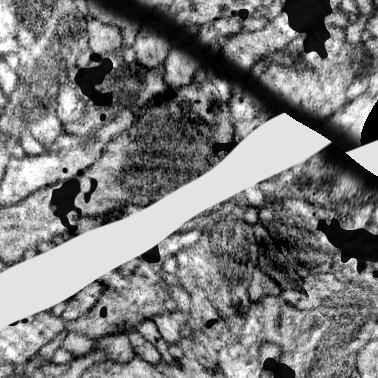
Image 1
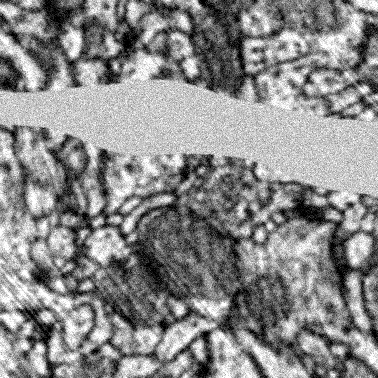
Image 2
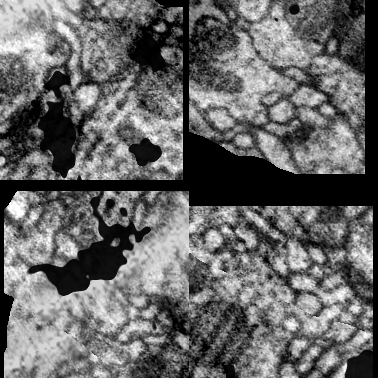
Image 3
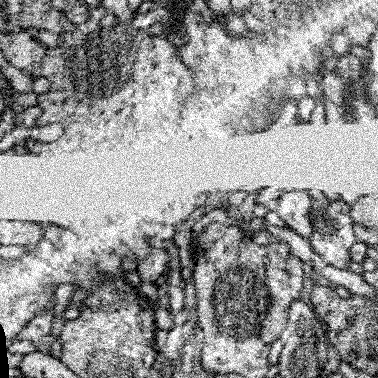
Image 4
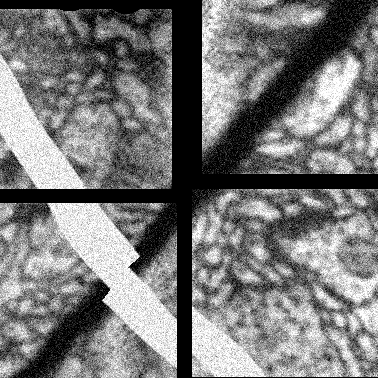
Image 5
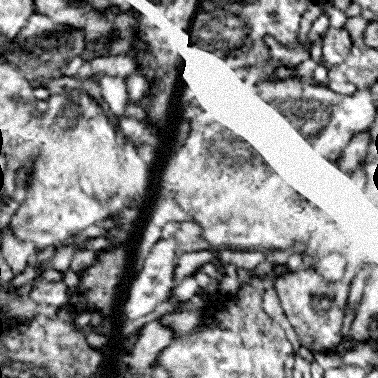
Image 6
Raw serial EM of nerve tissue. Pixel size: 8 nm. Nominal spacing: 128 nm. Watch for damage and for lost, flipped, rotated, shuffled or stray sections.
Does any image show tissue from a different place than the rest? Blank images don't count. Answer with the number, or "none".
none

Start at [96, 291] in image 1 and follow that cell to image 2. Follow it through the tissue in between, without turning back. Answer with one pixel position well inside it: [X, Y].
[310, 343]

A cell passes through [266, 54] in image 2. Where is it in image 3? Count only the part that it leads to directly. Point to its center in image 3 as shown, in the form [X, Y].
[87, 97]

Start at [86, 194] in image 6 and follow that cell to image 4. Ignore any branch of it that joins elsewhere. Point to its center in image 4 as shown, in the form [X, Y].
[213, 56]

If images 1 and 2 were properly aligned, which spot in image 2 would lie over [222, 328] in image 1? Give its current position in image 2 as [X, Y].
[297, 191]

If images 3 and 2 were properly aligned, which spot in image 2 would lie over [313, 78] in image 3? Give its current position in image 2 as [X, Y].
[181, 330]

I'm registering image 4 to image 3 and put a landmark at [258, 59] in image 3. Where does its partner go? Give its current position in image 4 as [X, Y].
[246, 25]

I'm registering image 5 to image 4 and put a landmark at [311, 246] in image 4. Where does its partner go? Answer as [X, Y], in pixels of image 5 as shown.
[248, 61]

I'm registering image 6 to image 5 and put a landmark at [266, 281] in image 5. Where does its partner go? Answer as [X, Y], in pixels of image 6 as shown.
[243, 322]

